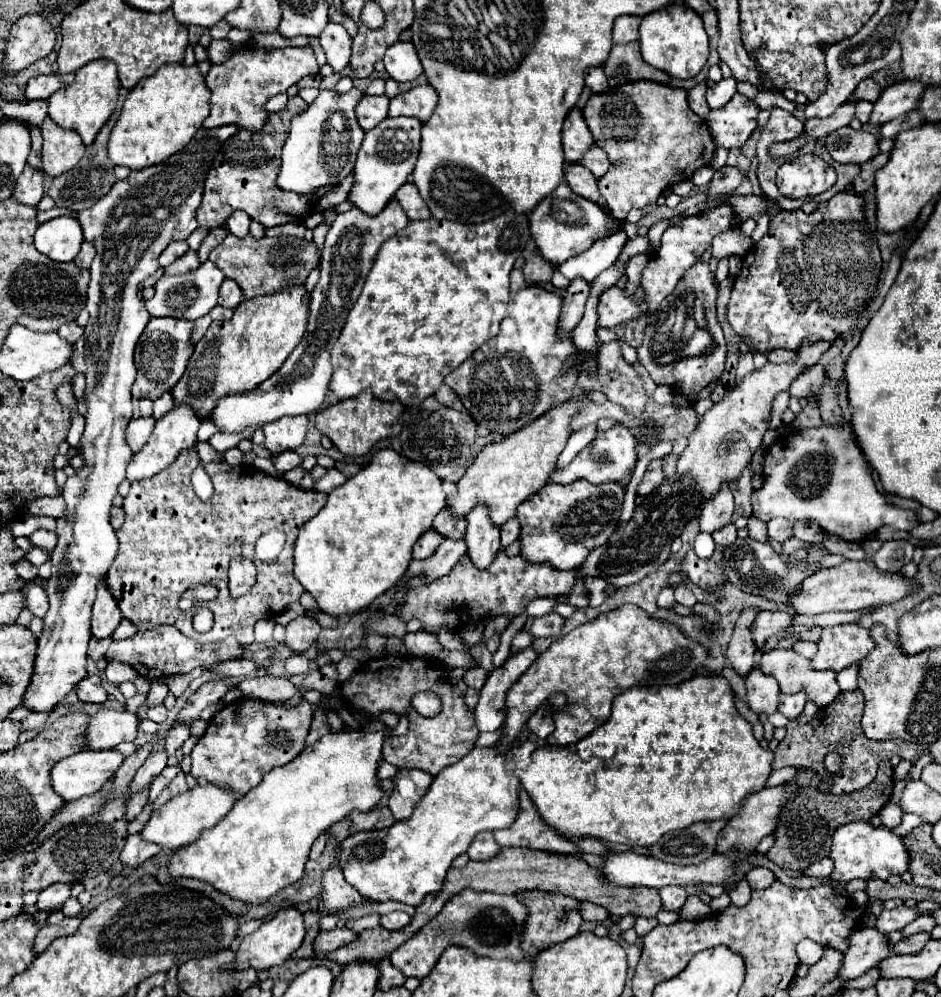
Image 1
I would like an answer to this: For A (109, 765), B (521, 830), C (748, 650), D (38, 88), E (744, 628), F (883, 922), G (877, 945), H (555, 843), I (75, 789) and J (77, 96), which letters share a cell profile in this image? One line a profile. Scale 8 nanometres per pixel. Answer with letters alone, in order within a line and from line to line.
A I
B H
C E
D
F
G
J

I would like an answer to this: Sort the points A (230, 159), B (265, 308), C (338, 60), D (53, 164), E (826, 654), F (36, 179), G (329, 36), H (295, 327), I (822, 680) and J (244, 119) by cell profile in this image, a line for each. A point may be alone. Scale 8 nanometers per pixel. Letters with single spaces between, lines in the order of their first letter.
A
B H
C G
D
E
F
I
J

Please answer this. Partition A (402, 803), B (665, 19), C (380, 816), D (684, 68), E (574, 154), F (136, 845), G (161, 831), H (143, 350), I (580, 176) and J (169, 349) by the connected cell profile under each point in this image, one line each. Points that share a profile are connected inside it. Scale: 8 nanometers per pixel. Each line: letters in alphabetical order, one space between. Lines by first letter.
A
B D
C
E
F
G
H J
I

